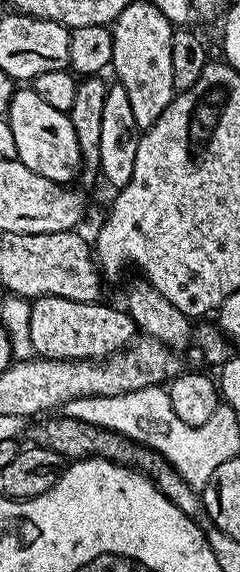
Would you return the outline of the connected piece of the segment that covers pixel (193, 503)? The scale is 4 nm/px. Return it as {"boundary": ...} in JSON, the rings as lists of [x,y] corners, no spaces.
{"boundary":[[[63,414],[56,415],[53,415],[51,418],[41,419],[39,421],[41,424],[33,430],[32,436],[36,439],[33,441],[35,441],[39,447],[54,450],[59,456],[65,458],[113,460],[116,464],[125,464],[127,468],[139,469],[149,480],[153,480],[153,482],[156,483],[156,488],[162,490],[162,494],[167,500],[174,502],[174,506],[178,506],[178,510],[182,510],[187,516],[193,518],[201,515],[202,500],[198,495],[197,489],[191,488],[191,486],[168,465],[168,461],[165,460],[164,457],[158,455],[150,448],[145,448],[142,444],[136,444],[134,441],[126,439],[126,437],[117,432],[108,432],[105,428],[90,426],[86,422],[78,422],[74,418]]]}

